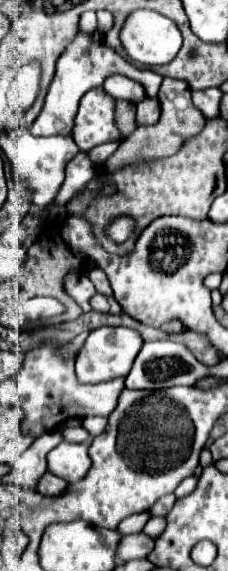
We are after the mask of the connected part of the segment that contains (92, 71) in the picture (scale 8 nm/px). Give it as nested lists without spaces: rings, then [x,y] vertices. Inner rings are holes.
[[[78,33],[78,39],[74,39],[74,43],[58,59],[54,81],[52,81],[52,85],[48,89],[44,107],[42,107],[38,119],[34,121],[30,133],[36,135],[36,137],[48,137],[48,135],[66,135],[66,137],[70,137],[72,135],[72,129],[74,129],[74,117],[76,117],[78,103],[80,103],[82,95],[88,93],[94,87],[100,87],[104,83],[104,79],[108,75],[114,75],[114,73],[120,73],[120,75],[126,75],[130,79],[140,81],[144,85],[148,97],[158,97],[158,89],[162,85],[162,77],[160,75],[128,63],[124,57],[120,57],[106,43],[94,45],[90,41],[90,35],[88,33]]]

